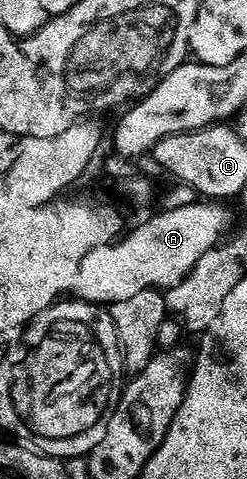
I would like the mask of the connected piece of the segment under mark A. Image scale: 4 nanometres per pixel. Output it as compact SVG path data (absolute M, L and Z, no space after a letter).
M197 202L192 206L162 210L159 216L144 221L135 232L127 231L117 242L93 248L82 259L74 276L73 295L95 306L113 306L149 288L176 287L200 258L221 245L231 231L230 216L222 208L225 207L218 202Z

